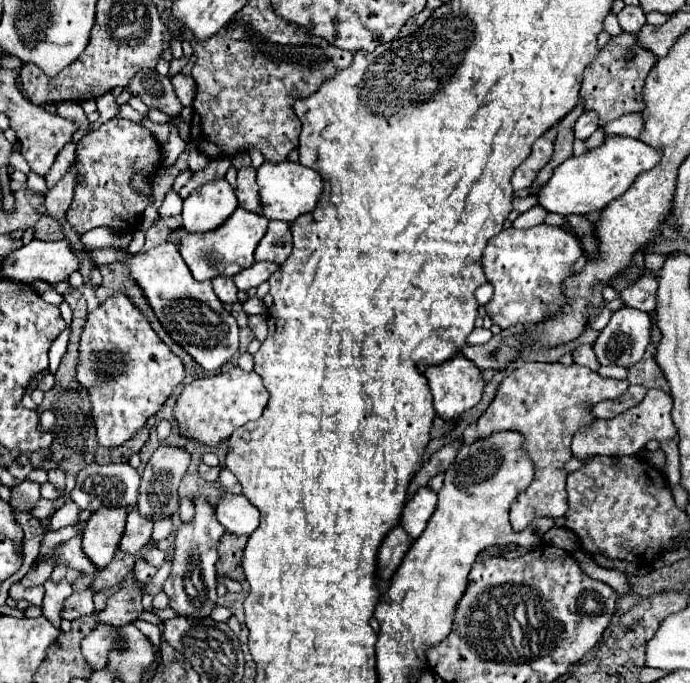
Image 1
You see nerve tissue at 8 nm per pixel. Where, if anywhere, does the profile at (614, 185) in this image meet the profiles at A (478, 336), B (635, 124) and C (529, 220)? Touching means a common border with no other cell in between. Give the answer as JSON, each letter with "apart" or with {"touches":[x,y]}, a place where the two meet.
{"A":"apart","B":{"touches":[623,135]},"C":{"touches":[543,208]}}

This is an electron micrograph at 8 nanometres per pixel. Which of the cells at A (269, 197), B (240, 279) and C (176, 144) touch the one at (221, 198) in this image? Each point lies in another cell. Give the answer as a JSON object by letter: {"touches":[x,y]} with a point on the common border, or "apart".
{"A":"apart","B":"apart","C":"apart"}

